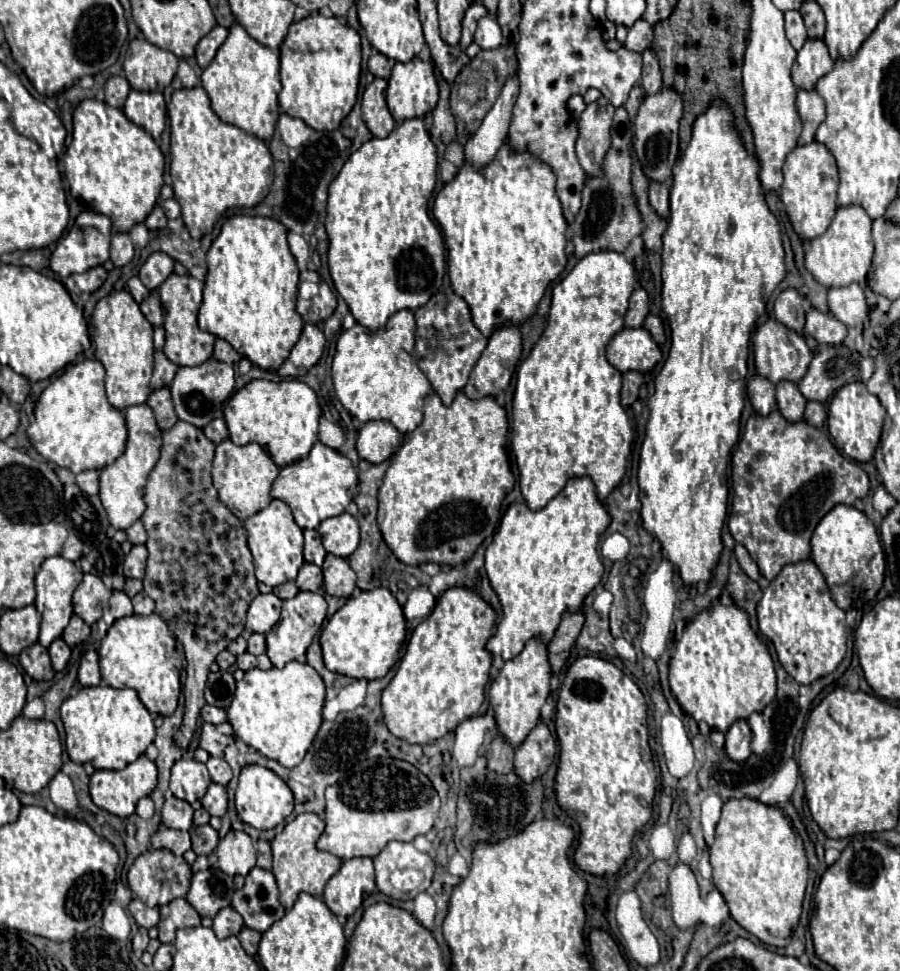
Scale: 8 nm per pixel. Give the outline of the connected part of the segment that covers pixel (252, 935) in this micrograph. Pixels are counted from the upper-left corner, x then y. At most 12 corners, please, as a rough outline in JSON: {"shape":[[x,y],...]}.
{"shape":[[244,927],[238,939],[246,953],[256,955],[260,933]]}

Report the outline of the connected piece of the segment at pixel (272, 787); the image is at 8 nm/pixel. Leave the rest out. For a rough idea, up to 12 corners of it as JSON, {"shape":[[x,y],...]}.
{"shape":[[246,765],[238,817],[272,829],[294,809],[290,787],[262,765]]}

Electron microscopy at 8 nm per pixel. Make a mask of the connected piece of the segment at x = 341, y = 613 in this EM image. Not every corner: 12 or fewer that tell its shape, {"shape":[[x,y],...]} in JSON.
{"shape":[[386,587],[322,629],[330,671],[372,681],[398,661],[406,619]]}

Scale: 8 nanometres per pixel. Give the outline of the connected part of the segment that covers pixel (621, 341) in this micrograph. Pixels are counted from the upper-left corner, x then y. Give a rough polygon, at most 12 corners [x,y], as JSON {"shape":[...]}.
{"shape":[[624,327],[606,347],[618,371],[650,371],[660,349],[644,329]]}

